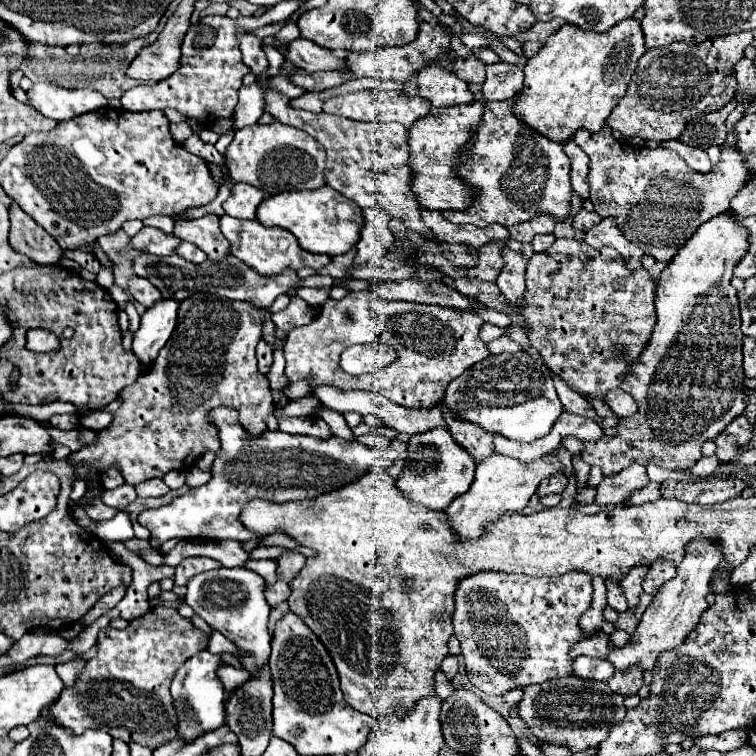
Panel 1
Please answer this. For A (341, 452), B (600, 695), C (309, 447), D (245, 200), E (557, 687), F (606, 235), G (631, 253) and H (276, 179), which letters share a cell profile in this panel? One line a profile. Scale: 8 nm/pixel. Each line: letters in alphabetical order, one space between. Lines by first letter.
A C
B E
D
F G
H

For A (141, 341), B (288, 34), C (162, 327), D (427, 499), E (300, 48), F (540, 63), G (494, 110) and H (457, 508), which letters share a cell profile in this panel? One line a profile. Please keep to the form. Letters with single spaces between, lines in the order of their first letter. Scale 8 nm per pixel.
A C
B
D
E
F
G
H

